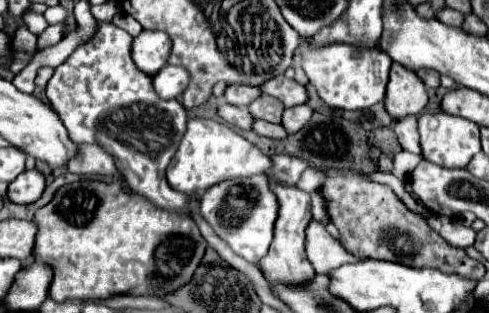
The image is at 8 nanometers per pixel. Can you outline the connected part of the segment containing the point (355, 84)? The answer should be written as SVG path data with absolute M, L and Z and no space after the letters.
M308 42L300 44L302 54L302 70L306 72L310 84L318 90L320 98L340 110L364 110L374 106L376 102L384 100L384 90L388 84L390 72L390 56L372 50L372 48L358 48L352 44L328 44L320 48L308 46Z

